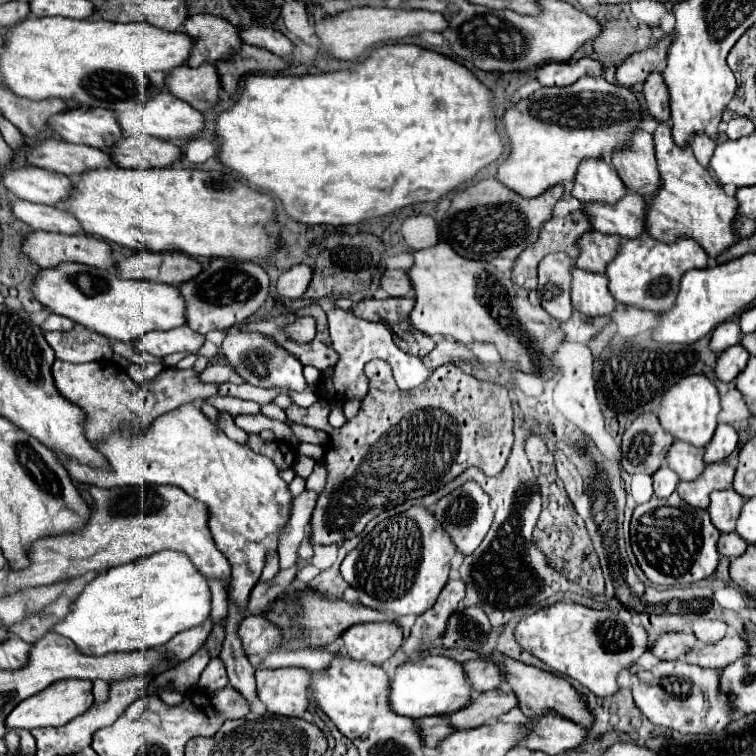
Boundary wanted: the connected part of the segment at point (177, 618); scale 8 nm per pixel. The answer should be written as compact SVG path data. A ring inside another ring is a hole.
M164 550L148 558L110 568L98 574L74 600L68 616L60 620L52 632L70 638L78 652L102 656L108 652L134 652L148 650L166 644L178 632L202 624L210 616L210 590L206 578L194 568L194 564L180 552Z

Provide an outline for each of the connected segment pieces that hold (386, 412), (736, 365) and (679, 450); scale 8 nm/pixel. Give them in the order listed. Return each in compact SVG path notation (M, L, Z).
M372 360L366 364L366 376L370 378L370 390L362 400L362 408L342 428L328 430L330 448L324 452L324 466L328 480L318 496L316 510L310 520L310 542L328 546L358 536L364 526L380 512L388 510L394 502L404 504L408 498L422 498L452 482L466 468L476 466L486 476L502 472L506 458L512 450L512 408L508 390L500 384L490 384L466 374L456 364L444 364L436 368L430 378L408 392L400 392L392 380L390 366L384 360Z
M742 344L734 346L734 348L728 348L726 352L722 352L718 356L718 362L716 362L716 376L722 380L722 382L732 382L744 368L746 368L746 362L748 362L750 354L746 352L746 348Z
M676 440L666 456L666 462L680 476L680 480L696 480L706 468L704 448Z

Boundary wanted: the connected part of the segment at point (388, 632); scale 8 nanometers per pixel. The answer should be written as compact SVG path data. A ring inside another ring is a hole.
M370 622L348 628L340 640L350 658L382 666L402 646L404 632L390 622Z

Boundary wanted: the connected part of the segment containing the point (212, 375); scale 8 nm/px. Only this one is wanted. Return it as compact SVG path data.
M212 364L210 368L206 368L200 374L200 380L204 382L216 382L216 384L224 384L224 382L234 382L234 384L242 384L244 380L234 372L234 368L230 368L228 364Z

